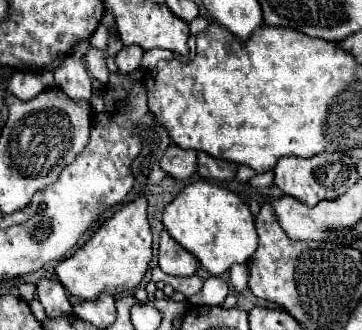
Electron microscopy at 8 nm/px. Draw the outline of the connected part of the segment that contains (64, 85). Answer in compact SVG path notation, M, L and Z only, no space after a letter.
M80 42L68 58L62 60L60 68L54 70L56 86L74 102L90 102L92 98L92 86L90 76L86 72L86 66L82 62L82 56L88 50L88 42Z

